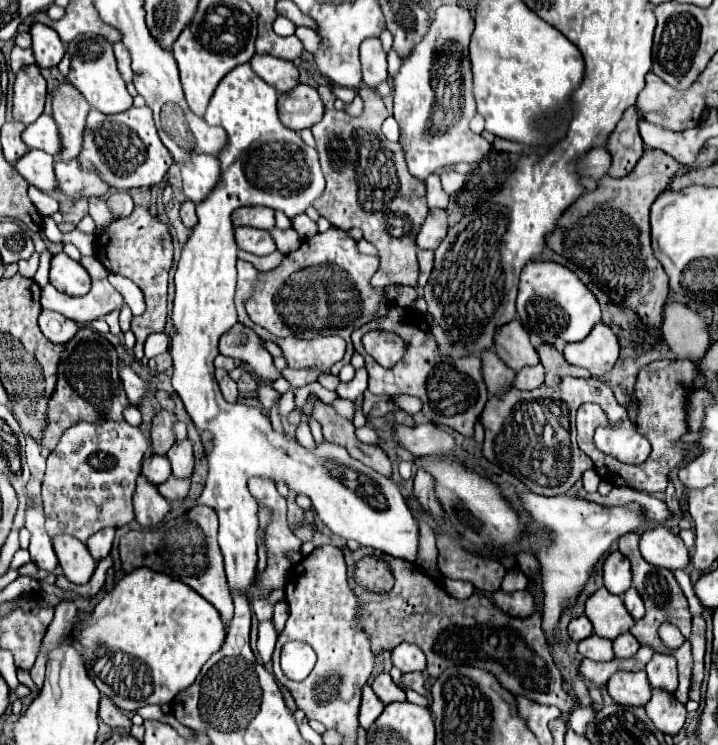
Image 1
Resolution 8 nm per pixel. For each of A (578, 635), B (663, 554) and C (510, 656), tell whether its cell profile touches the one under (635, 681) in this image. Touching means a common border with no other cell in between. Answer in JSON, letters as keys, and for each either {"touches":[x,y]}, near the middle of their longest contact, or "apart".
{"A":"apart","B":"apart","C":"apart"}

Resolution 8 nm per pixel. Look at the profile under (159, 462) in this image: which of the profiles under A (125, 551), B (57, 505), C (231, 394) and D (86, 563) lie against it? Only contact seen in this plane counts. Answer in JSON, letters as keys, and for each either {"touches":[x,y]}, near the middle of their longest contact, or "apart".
{"A":"apart","B":{"touches":[141,463]},"C":"apart","D":"apart"}

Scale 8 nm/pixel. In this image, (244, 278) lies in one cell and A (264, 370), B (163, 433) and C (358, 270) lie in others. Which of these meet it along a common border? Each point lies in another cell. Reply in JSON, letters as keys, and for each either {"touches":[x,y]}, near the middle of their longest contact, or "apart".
{"A":{"touches":[246,324]},"B":"apart","C":{"touches":[247,298]}}

